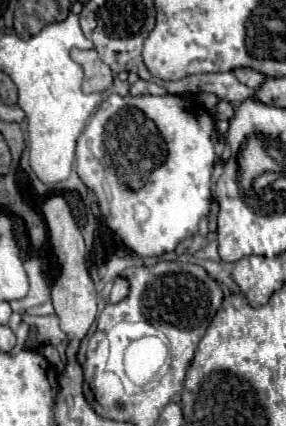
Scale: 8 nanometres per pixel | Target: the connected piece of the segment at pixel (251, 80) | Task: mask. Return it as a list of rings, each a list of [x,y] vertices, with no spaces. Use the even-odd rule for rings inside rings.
[[[234,69],[234,75],[236,75],[236,79],[240,83],[244,83],[244,85],[248,85],[252,89],[260,87],[260,83],[266,79],[264,75],[260,75],[258,71],[252,71],[252,69]]]

